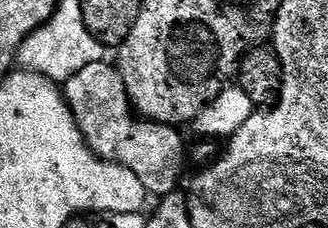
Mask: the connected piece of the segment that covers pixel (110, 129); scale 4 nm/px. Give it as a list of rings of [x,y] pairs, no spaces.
[[[112,62],[87,65],[64,82],[63,94],[81,135],[93,152],[110,163],[131,169],[135,177],[143,181],[150,196],[164,197],[180,188],[177,186],[185,171],[185,139],[180,135],[182,132],[166,123],[150,123],[138,117],[129,101],[121,72]]]

